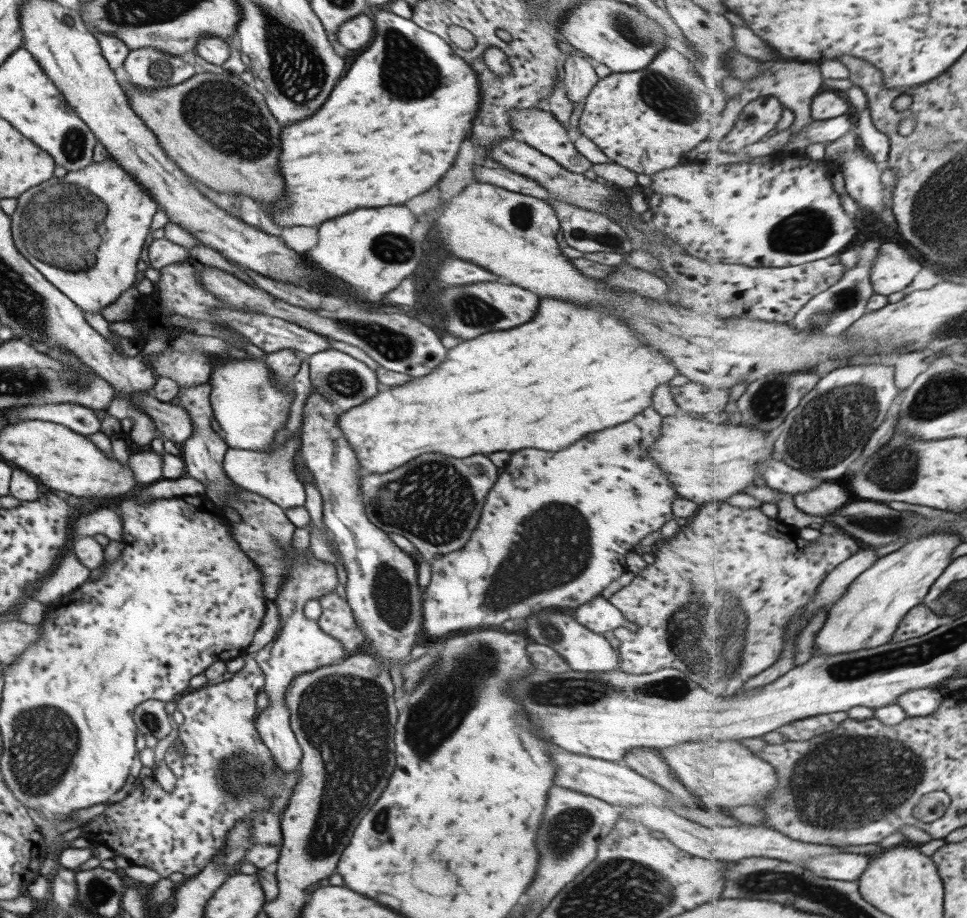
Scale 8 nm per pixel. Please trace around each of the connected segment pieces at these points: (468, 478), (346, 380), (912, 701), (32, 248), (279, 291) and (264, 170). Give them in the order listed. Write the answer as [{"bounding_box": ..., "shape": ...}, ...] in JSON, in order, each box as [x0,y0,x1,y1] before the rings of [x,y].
[{"bounding_box":[357,452,497,589],"shape":[[[425,452],[411,462],[405,462],[403,466],[389,470],[387,474],[368,474],[361,476],[357,480],[359,492],[361,492],[361,502],[363,502],[363,512],[378,529],[386,533],[393,532],[409,540],[422,560],[417,564],[417,585],[423,589],[428,585],[431,577],[431,562],[435,554],[447,554],[458,550],[465,545],[470,538],[473,527],[477,524],[481,514],[481,506],[484,504],[483,498],[488,494],[489,486],[497,478],[497,468],[481,454],[473,454],[469,458],[451,458],[445,454],[435,454],[435,452]]]},{"bounding_box":[308,348,381,412],"shape":[[[331,348],[309,355],[308,366],[312,388],[322,394],[326,401],[337,404],[342,412],[363,404],[363,402],[375,396],[381,387],[377,384],[378,380],[374,370],[339,350]]]},{"bounding_box":[896,688,943,717],"shape":[[[921,688],[904,694],[896,704],[902,706],[909,717],[925,717],[938,712],[943,700],[939,688]]]},{"bounding_box":[10,156,157,314],"shape":[[[110,156],[106,161],[90,162],[81,170],[67,171],[62,178],[50,178],[37,186],[33,186],[16,198],[16,207],[10,218],[10,231],[13,244],[16,249],[32,264],[47,281],[58,288],[69,300],[72,300],[81,310],[100,314],[106,306],[109,306],[124,290],[127,290],[135,282],[135,273],[141,268],[139,254],[145,246],[145,236],[149,232],[151,216],[157,212],[156,202],[148,195],[148,192],[131,178]]]},{"bounding_box":[227,260,321,310],"shape":[[[232,260],[227,261],[238,270],[247,274],[247,276],[255,282],[258,288],[291,306],[298,306],[305,310],[318,310],[321,306],[319,293],[315,290],[305,289],[295,284],[288,284],[288,282],[279,282],[278,280],[261,277],[261,275],[257,273],[243,269],[242,266],[238,266],[238,264],[235,264]]]},{"bounding_box":[120,72,283,208],"shape":[[[204,72],[201,74],[195,74],[191,78],[177,84],[175,86],[165,86],[163,88],[138,88],[133,84],[126,83],[120,86],[123,92],[127,96],[127,100],[131,110],[145,123],[147,130],[153,136],[155,140],[159,142],[165,154],[190,178],[195,179],[197,182],[204,184],[207,188],[214,190],[215,192],[222,192],[223,194],[241,194],[241,196],[247,196],[251,198],[253,202],[265,206],[265,208],[273,208],[277,200],[283,198],[283,180],[281,180],[281,174],[279,174],[279,168],[277,168],[277,158],[279,158],[279,124],[273,120],[270,110],[264,103],[263,95],[257,92],[257,89],[253,84],[243,83],[239,76],[229,78],[223,74],[212,74],[211,72]]]}]

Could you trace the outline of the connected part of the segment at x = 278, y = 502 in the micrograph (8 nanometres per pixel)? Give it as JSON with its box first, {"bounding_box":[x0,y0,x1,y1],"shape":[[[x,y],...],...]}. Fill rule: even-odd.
{"bounding_box":[222,433,305,510],"shape":[[[288,433],[284,444],[275,450],[261,452],[228,448],[222,460],[223,473],[233,485],[273,502],[281,510],[303,507],[305,491],[299,479],[293,474],[293,455],[299,444],[300,438],[291,437],[291,433]]]}

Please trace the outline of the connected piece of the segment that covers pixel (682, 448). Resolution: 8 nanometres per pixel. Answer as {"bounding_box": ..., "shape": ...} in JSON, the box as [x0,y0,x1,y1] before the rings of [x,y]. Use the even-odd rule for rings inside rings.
{"bounding_box":[648,412,775,505],"shape":[[[684,412],[661,419],[661,434],[650,446],[648,455],[661,470],[665,471],[673,490],[697,505],[711,500],[731,500],[731,496],[754,486],[757,478],[763,478],[760,464],[770,460],[775,447],[767,447],[769,434],[731,420],[712,422],[705,417],[696,417]]]}

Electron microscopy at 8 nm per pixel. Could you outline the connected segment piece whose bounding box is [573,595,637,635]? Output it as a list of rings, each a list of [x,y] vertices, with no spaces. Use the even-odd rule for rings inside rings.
[[[600,595],[575,608],[573,616],[581,626],[592,630],[595,634],[602,635],[603,632],[615,630],[618,626],[625,627],[631,632],[637,630],[633,622],[627,622],[621,616],[621,612]]]

